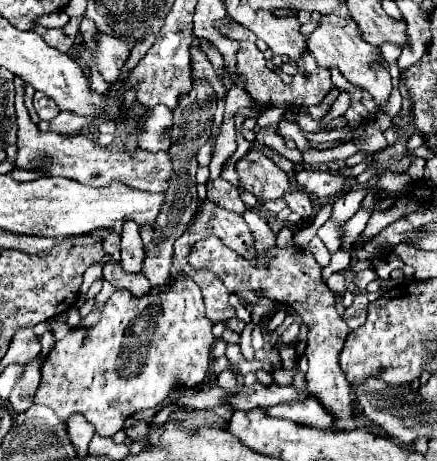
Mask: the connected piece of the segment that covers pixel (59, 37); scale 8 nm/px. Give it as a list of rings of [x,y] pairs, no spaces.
[[[71,18],[69,24],[65,24],[63,28],[55,28],[55,30],[47,30],[47,34],[43,36],[47,44],[51,44],[53,48],[61,50],[61,52],[69,52],[79,38],[79,24],[81,18]]]

